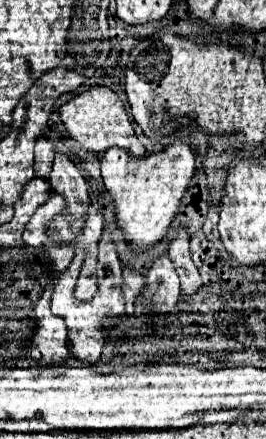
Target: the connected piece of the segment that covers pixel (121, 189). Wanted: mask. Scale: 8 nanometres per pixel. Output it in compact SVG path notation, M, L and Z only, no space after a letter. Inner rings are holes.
M179 137L173 145L165 147L159 153L149 153L143 157L133 157L121 147L111 147L101 157L101 177L105 189L113 197L117 223L125 233L125 241L137 249L145 249L161 241L167 233L171 219L175 217L181 197L189 185L189 179L195 171L195 153Z

